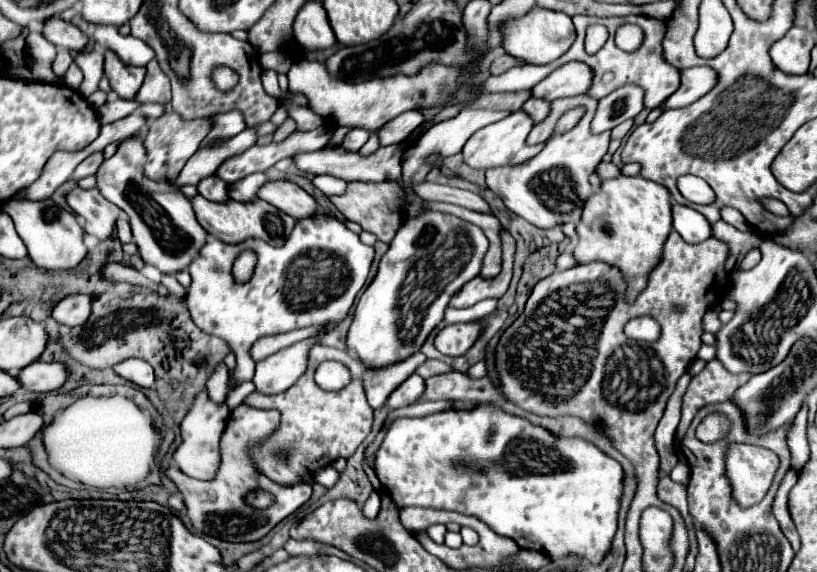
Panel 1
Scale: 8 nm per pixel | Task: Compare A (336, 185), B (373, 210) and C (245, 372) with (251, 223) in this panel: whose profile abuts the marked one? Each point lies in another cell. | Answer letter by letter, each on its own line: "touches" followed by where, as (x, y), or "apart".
A: apart
B: apart
C: touches (256, 238)

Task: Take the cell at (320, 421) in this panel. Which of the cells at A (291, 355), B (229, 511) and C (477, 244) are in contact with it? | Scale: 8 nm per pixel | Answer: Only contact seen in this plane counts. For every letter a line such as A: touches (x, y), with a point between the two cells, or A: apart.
A: touches (293, 384)
B: touches (265, 440)
C: touches (361, 363)

